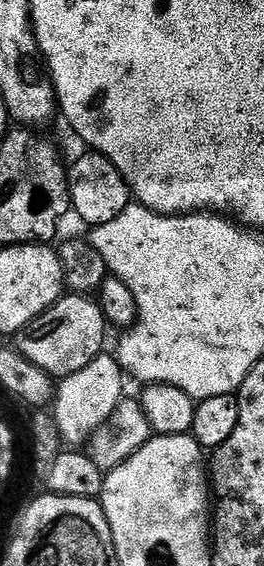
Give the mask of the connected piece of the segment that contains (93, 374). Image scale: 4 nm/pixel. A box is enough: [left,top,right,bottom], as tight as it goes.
[52,353,124,447]

